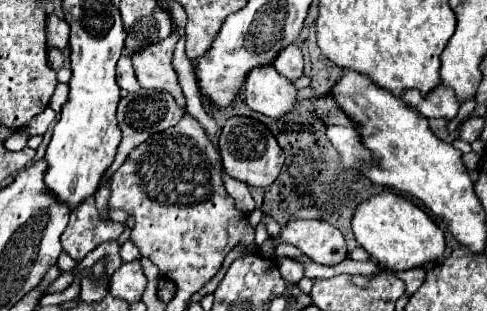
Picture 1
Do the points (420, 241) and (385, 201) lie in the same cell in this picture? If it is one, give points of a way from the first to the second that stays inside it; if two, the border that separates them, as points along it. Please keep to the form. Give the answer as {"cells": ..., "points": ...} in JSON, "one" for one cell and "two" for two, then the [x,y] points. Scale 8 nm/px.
{"cells":"one","points":[[376,226]]}

